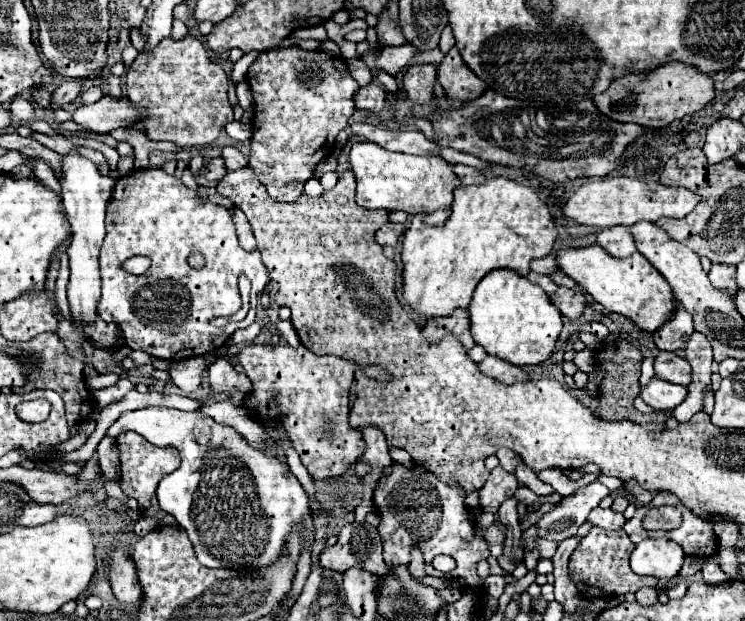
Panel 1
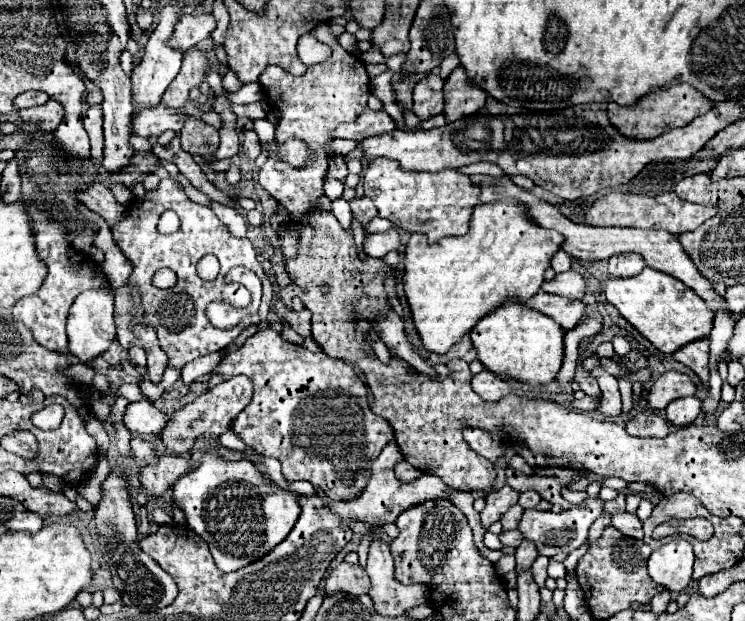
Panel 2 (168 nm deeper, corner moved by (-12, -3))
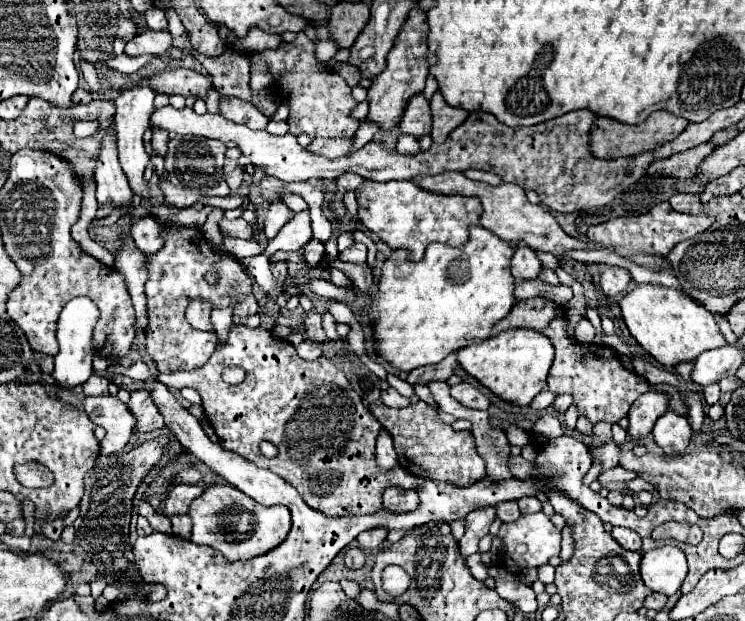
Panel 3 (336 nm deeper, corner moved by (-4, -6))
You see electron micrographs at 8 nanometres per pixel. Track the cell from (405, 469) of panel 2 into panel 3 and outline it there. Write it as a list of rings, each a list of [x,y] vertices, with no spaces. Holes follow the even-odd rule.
[[[390,487],[388,491],[384,491],[384,509],[392,511],[392,513],[408,513],[414,511],[418,507],[420,499],[418,493],[414,491],[400,491],[396,487]]]

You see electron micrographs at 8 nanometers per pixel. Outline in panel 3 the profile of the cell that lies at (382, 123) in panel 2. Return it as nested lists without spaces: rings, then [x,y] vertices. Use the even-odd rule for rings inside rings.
[[[314,139],[306,149],[316,155],[324,155],[326,159],[344,157],[352,147],[352,139]]]

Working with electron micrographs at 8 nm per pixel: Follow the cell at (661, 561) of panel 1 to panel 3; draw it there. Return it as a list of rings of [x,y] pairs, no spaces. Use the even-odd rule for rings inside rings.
[[[664,545],[642,553],[640,575],[652,591],[674,595],[680,589],[686,571],[686,557],[674,545]]]

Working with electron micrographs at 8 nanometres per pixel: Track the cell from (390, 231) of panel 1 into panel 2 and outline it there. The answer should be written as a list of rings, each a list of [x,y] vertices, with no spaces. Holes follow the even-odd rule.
[[[386,230],[386,232],[370,234],[364,242],[364,252],[376,258],[382,258],[390,250],[398,250],[398,246],[400,246],[400,234],[396,230]]]

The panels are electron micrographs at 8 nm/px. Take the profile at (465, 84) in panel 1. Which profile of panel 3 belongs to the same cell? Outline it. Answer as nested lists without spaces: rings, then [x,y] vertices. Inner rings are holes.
[[[440,91],[434,93],[432,101],[430,101],[430,109],[432,109],[432,119],[434,119],[434,129],[432,129],[432,141],[434,143],[444,143],[446,137],[464,123],[464,119],[468,117],[468,111],[464,109],[456,109],[450,107],[448,103],[444,103],[444,99],[440,97]]]

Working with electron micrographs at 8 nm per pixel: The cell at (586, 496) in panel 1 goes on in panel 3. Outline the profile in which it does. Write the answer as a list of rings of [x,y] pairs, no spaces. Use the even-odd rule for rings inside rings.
[[[540,511],[532,515],[520,515],[512,523],[502,523],[498,537],[504,543],[504,557],[512,559],[518,569],[530,569],[530,567],[540,567],[548,563],[550,557],[560,553],[560,533],[552,525],[552,521]]]

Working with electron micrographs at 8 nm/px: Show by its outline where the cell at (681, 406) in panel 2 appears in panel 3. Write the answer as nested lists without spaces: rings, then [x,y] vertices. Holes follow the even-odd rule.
[[[666,411],[654,425],[654,441],[662,447],[664,455],[682,455],[690,443],[692,429],[686,417]]]

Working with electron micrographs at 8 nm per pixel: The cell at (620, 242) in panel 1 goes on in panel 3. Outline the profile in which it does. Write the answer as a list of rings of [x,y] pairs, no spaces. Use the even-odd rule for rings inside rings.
[[[608,267],[604,273],[602,273],[602,279],[600,279],[600,289],[604,293],[604,297],[608,299],[614,299],[618,297],[620,293],[624,293],[628,287],[630,287],[630,273],[622,267]]]

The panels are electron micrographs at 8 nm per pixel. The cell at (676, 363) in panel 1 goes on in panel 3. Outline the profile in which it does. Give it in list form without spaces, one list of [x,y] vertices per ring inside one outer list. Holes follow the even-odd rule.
[[[644,393],[640,395],[628,413],[628,435],[632,441],[638,441],[652,433],[652,427],[658,417],[668,411],[668,397],[664,393]]]

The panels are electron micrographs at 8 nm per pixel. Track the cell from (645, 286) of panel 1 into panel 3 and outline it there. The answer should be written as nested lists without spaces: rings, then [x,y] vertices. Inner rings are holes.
[[[638,285],[620,299],[620,309],[632,337],[664,367],[676,367],[678,363],[694,361],[700,353],[726,345],[714,315],[678,289]]]

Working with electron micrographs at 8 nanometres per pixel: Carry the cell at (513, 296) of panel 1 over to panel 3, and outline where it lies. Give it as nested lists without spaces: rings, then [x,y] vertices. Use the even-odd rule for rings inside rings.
[[[508,329],[496,337],[480,343],[470,343],[458,351],[460,367],[480,381],[486,389],[518,407],[526,407],[546,387],[546,377],[554,361],[552,343],[538,331],[532,329]]]

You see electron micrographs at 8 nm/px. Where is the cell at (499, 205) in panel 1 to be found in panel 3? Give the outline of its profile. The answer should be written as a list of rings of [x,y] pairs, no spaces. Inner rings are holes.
[[[470,227],[470,239],[466,245],[450,247],[444,243],[428,245],[424,257],[416,263],[408,259],[404,249],[392,251],[392,255],[384,261],[378,293],[374,301],[368,305],[368,317],[374,329],[374,351],[384,357],[398,371],[414,371],[418,367],[436,365],[446,355],[466,347],[470,343],[478,343],[488,337],[490,329],[508,315],[514,305],[514,277],[510,273],[510,259],[516,251],[516,245],[502,241],[492,235],[492,231],[484,227]]]

